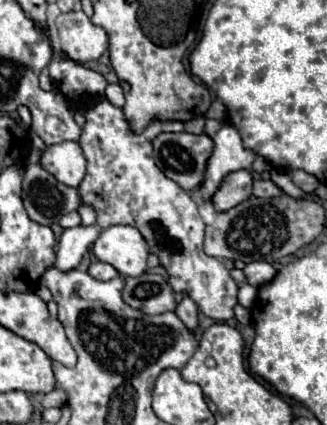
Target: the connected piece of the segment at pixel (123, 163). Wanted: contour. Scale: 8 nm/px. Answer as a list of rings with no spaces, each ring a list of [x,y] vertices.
[[[54,52],[48,72],[56,90],[60,90],[70,102],[76,102],[86,118],[78,144],[88,160],[88,172],[78,194],[82,204],[94,208],[96,224],[100,228],[114,224],[138,228],[148,250],[160,258],[160,266],[166,270],[174,292],[190,296],[202,314],[218,322],[234,318],[238,284],[218,258],[204,254],[204,222],[198,214],[196,202],[186,190],[162,174],[150,154],[152,140],[160,132],[182,132],[184,124],[154,120],[148,126],[148,132],[132,134],[122,110],[106,100],[104,88],[108,82],[102,74],[68,60],[64,52]]]

